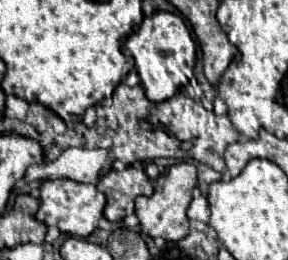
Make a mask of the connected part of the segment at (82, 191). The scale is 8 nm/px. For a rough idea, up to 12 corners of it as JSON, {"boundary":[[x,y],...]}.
{"boundary":[[44,180],[36,220],[86,238],[106,198],[94,184]]}

